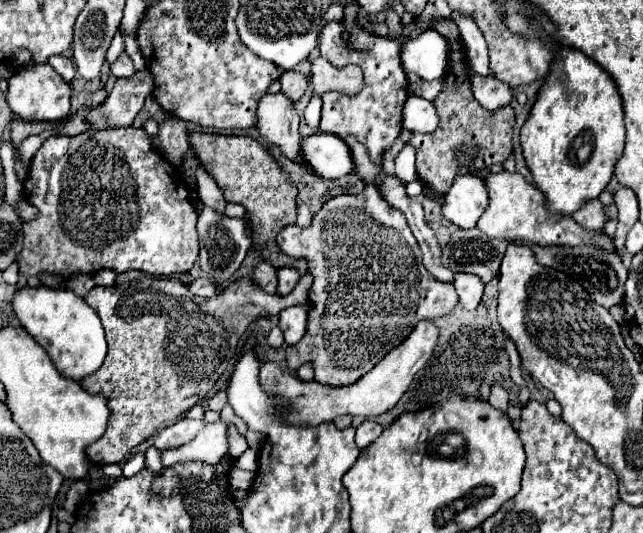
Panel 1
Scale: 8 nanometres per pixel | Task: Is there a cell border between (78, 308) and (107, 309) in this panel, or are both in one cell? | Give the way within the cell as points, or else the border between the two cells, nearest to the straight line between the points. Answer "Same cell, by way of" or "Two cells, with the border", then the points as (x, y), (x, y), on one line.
Two cells, with the border (80, 382), (84, 377), (95, 373), (107, 355), (107, 341), (101, 319), (96, 311), (86, 303), (84, 298)

